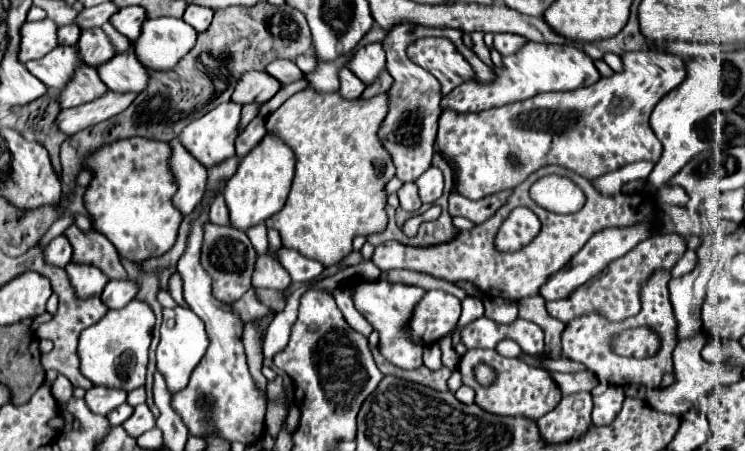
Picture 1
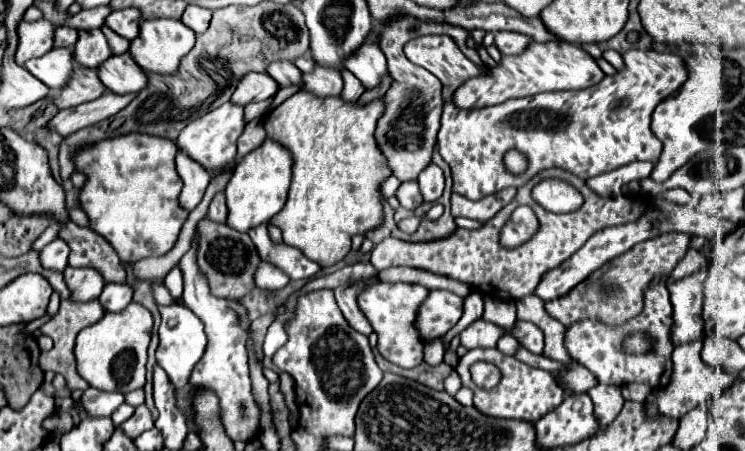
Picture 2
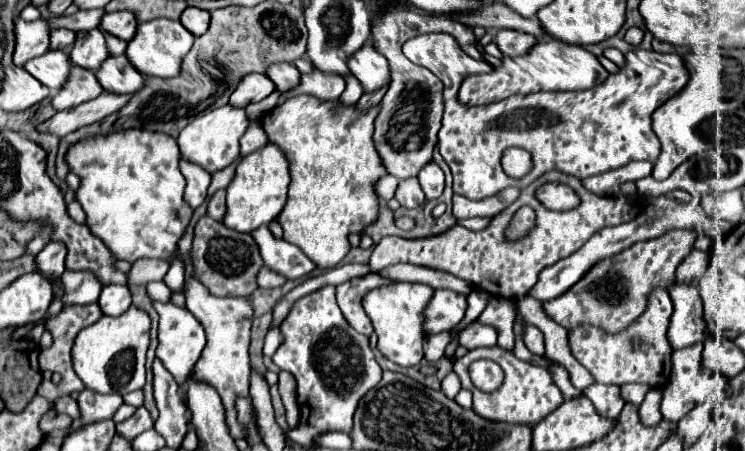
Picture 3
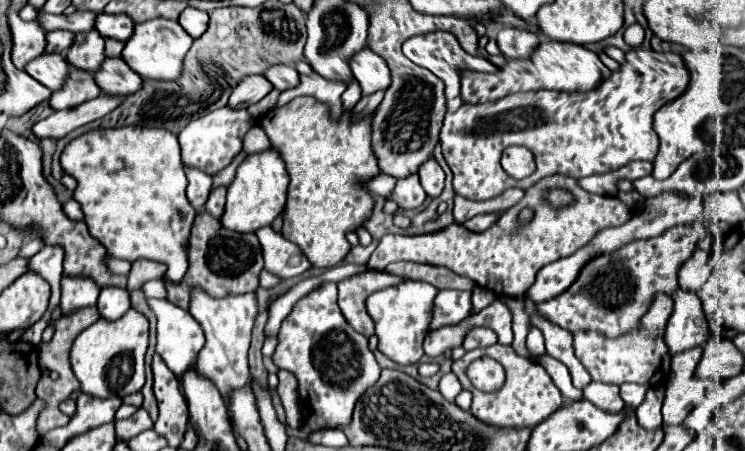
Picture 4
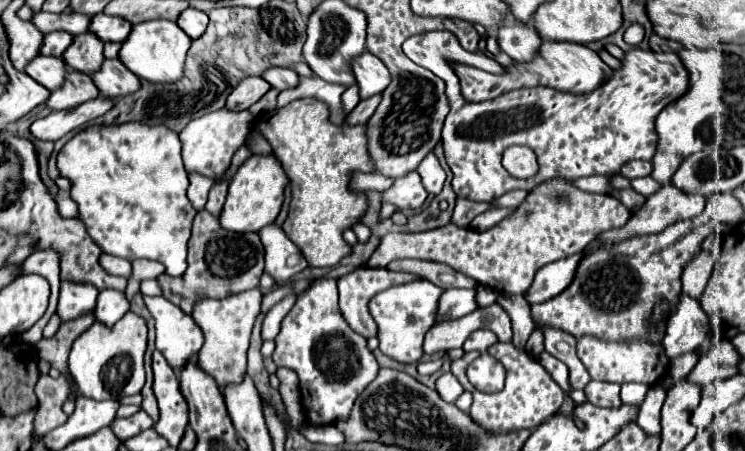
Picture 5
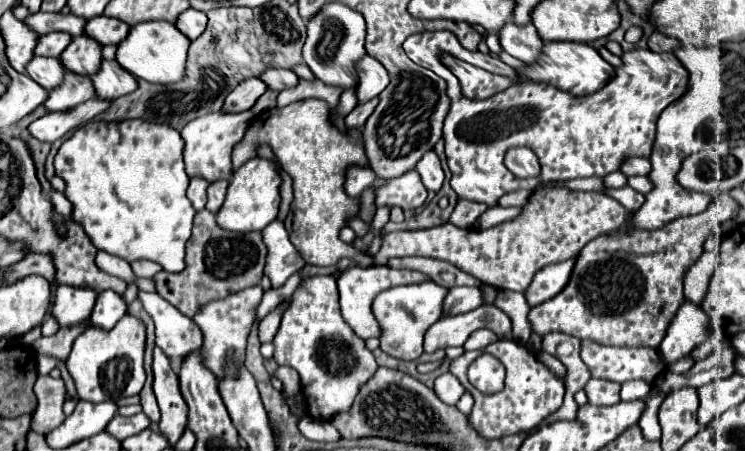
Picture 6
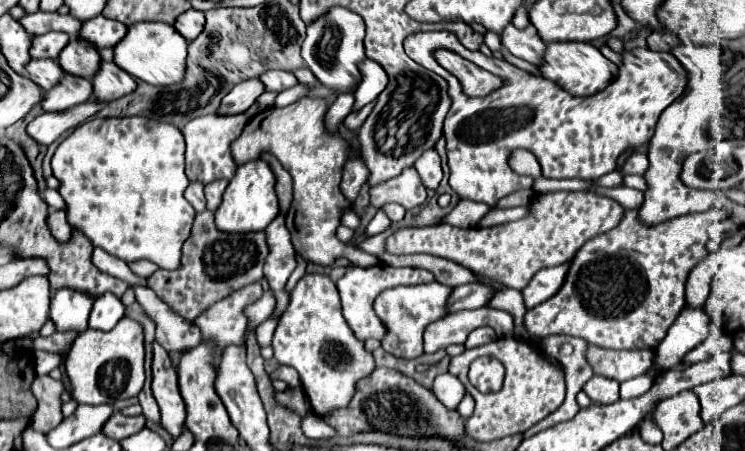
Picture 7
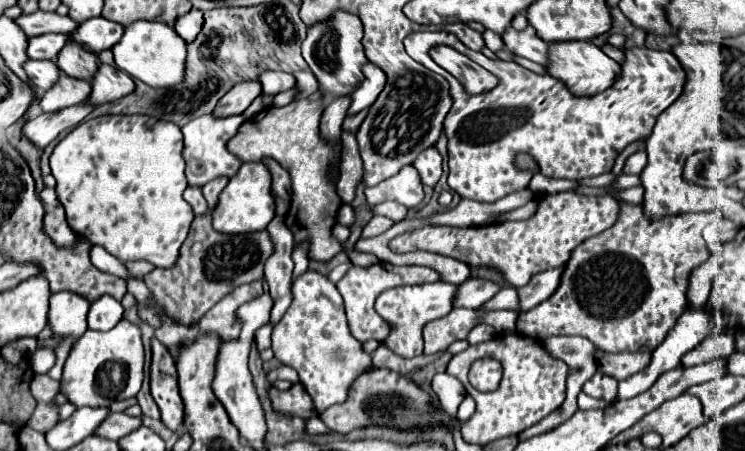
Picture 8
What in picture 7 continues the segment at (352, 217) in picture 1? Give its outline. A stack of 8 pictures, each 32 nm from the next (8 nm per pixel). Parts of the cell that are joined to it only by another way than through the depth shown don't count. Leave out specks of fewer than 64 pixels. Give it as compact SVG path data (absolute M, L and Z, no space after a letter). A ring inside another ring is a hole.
M310 96L300 98L298 102L284 108L266 108L244 126L242 134L232 142L230 150L238 164L258 160L264 152L270 152L290 172L294 180L294 230L290 230L290 234L294 248L308 262L332 264L338 256L346 256L356 266L372 266L376 264L376 256L346 246L336 238L342 210L350 206L350 202L340 194L338 184L342 176L342 166L346 158L352 156L352 152L340 134L330 136L324 132L324 108L328 108L326 100Z

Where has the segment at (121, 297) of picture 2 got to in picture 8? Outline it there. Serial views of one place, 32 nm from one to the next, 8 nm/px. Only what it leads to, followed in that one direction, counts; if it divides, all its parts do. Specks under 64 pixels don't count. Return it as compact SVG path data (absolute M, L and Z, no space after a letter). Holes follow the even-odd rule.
M102 296L100 300L96 300L96 304L90 306L88 328L106 332L122 320L122 312L124 312L124 308L118 300L112 300L110 296Z

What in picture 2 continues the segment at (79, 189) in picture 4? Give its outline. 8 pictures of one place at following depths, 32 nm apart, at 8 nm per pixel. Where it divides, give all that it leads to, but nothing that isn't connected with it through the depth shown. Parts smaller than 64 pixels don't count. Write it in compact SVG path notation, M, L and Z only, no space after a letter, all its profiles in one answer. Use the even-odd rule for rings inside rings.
M130 132L94 144L86 144L86 148L80 148L72 156L76 172L86 176L86 182L80 190L80 206L88 214L90 230L106 238L122 262L134 264L142 258L164 256L174 248L180 230L190 214L186 208L182 208L178 200L182 192L182 178L176 170L176 154L178 146L170 138ZM174 266L174 268L172 268L168 274L166 274L164 284L166 284L166 288L170 290L172 298L180 298L180 296L182 296L183 276L182 272L180 272L180 266Z

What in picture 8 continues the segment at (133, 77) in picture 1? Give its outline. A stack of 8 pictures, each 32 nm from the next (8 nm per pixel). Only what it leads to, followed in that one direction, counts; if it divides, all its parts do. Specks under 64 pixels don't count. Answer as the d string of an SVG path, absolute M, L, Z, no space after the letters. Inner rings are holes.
M100 64L98 72L92 78L92 92L86 100L86 104L90 106L98 106L98 104L106 104L112 100L118 100L126 94L130 94L134 90L134 80L124 74L118 68Z

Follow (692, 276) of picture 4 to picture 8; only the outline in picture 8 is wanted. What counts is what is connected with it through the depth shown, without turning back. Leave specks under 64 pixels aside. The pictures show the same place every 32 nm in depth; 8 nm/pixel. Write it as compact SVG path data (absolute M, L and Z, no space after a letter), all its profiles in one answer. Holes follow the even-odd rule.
M712 256L708 262L704 262L696 272L692 272L692 280L690 280L690 288L688 288L688 303L693 308L700 308L704 312L710 312L710 304L707 300L710 298L710 288L712 288L712 280L714 276L720 272L718 260L716 256Z

